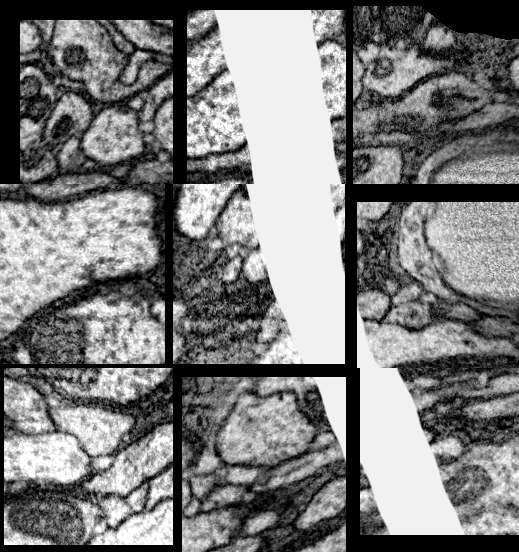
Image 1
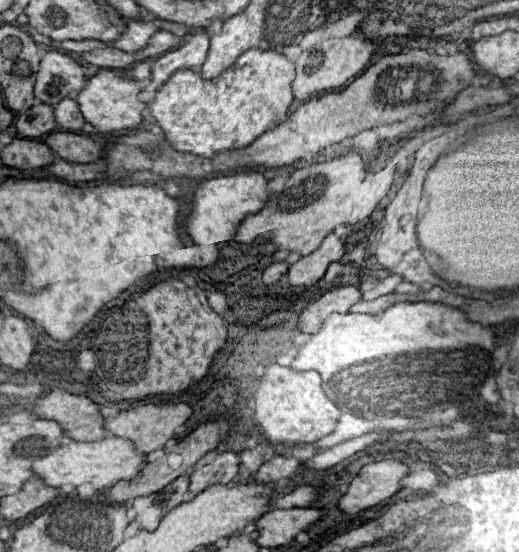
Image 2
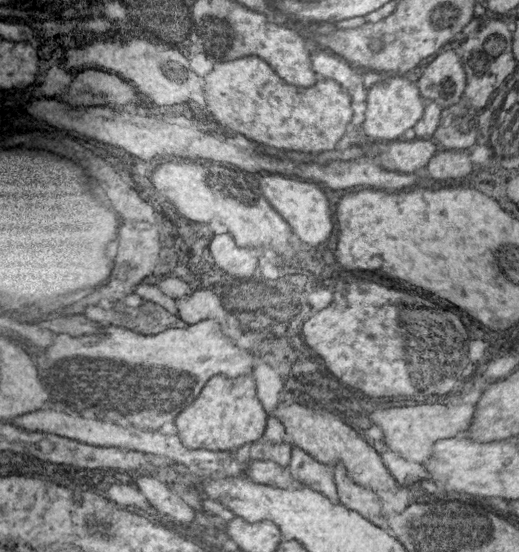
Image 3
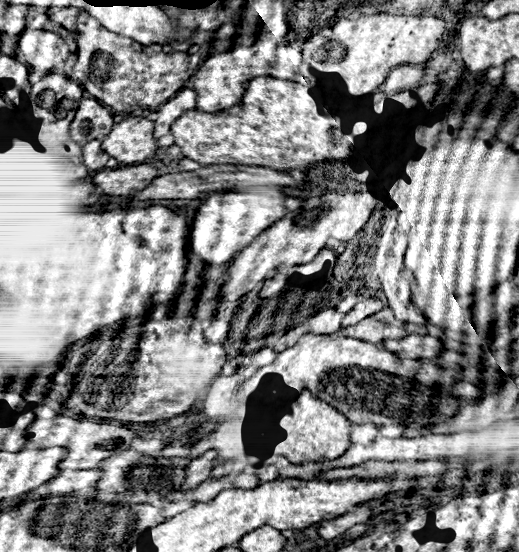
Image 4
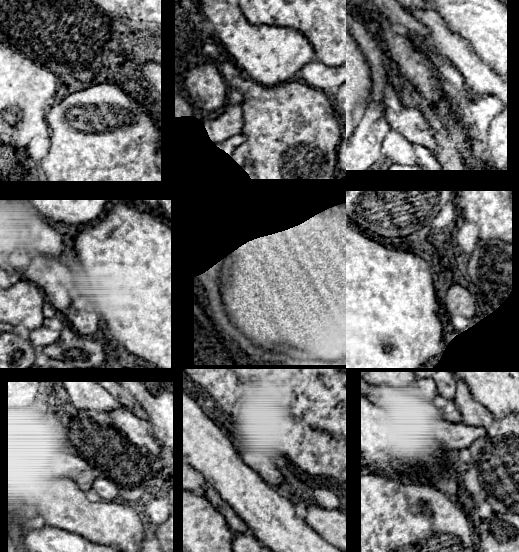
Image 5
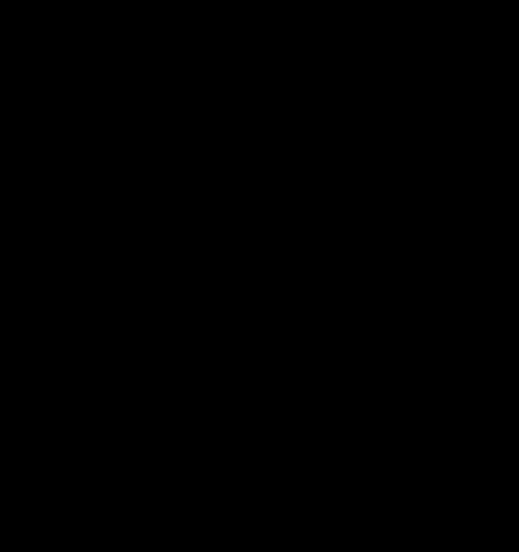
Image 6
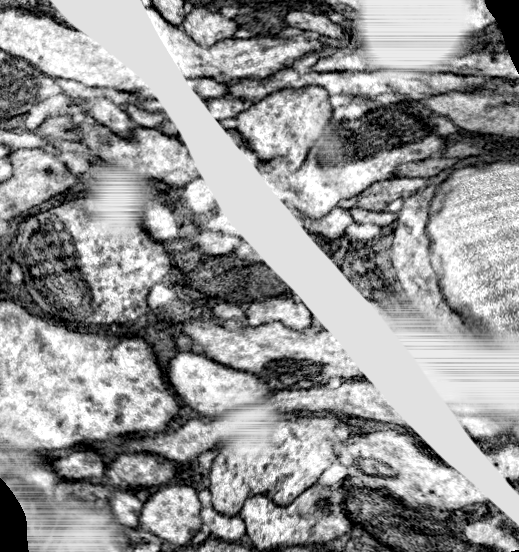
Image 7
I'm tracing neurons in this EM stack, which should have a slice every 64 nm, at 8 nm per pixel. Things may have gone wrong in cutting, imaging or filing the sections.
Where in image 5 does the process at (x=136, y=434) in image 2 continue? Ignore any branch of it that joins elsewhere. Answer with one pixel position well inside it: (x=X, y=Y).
(x=509, y=542)

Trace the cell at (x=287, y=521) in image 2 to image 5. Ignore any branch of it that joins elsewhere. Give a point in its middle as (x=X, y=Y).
(x=333, y=524)

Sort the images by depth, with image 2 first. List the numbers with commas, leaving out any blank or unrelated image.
2, 1, 3, 7, 4, 5

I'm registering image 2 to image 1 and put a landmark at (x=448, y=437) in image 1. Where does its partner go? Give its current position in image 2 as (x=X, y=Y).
(x=419, y=473)

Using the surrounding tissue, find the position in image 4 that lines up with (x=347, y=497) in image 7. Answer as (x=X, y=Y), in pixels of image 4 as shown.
(x=295, y=26)

